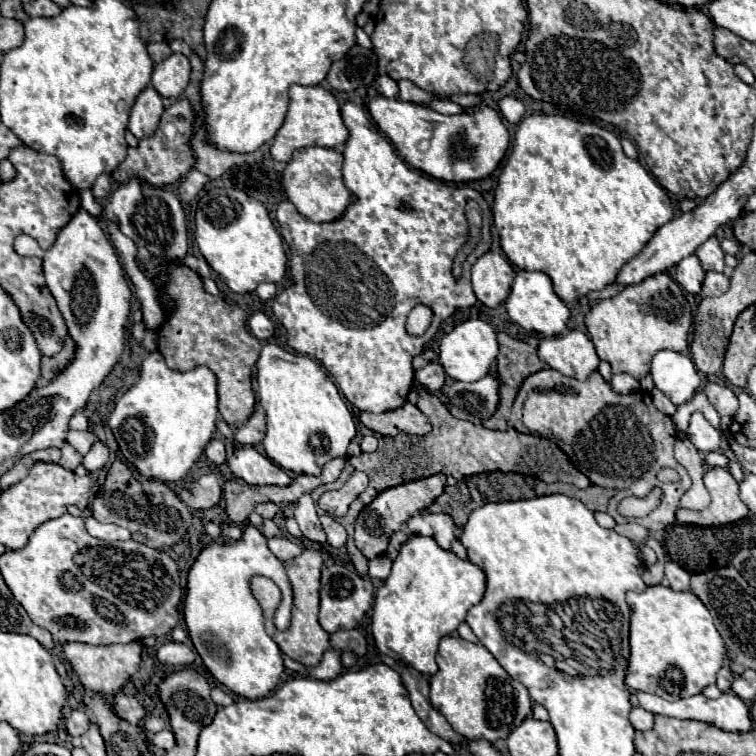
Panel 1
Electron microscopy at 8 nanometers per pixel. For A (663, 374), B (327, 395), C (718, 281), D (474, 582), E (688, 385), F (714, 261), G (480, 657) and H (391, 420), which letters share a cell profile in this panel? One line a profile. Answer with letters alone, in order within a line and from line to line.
A E
B
C
D
F
G
H

